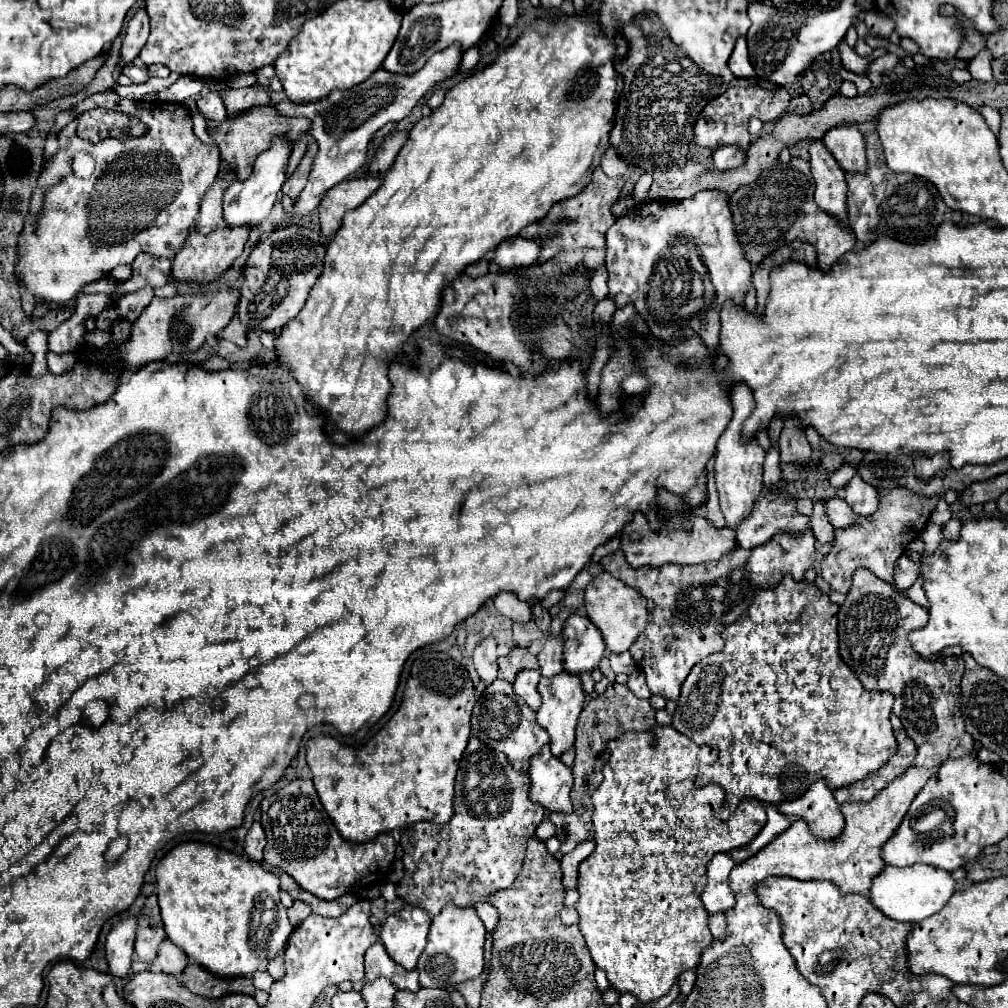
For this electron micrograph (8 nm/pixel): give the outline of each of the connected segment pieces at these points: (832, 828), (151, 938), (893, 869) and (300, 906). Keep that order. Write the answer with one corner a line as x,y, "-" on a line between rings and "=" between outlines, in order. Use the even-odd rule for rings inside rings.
822,778
816,780
804,796
780,804
780,812
804,818
812,826
812,832
826,840
836,838
844,828
844,816
840,812
840,806
836,804
832,790
=
150,894
138,914
138,936
134,950
138,960
152,962
158,958
158,946
166,940
166,930
160,918
160,908
156,902
156,894
=
888,866
870,888
870,898
876,902
876,908
880,908
888,918
900,920
900,922
920,922
936,912
940,912
946,902
956,892
956,880
948,870
932,868
932,866
=
294,900
294,904
288,908
288,918
290,918
290,924
292,926
298,926
304,918
308,918
310,916
310,906
306,904
306,902
302,902
302,900

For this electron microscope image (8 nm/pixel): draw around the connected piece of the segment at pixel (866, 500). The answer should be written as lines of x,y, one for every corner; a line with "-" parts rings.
858,474
848,482
848,486
844,488
844,500
850,504
850,508
860,514
860,516
868,516
872,512
876,512
878,508
878,490
870,484
866,484

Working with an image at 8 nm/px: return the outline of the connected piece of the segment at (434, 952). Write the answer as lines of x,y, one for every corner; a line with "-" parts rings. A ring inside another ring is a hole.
448,904
444,912
432,918
428,946
424,948
416,966
420,972
420,986
442,988
478,978
484,970
484,960
482,960
484,934
486,928
482,920
476,916
474,908
456,908
454,904

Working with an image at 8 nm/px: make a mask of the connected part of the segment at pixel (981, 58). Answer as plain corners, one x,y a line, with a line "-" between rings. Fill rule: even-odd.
982,50
976,58
972,58
972,62
968,66
972,79
984,82
992,80
992,60
993,56
988,50

